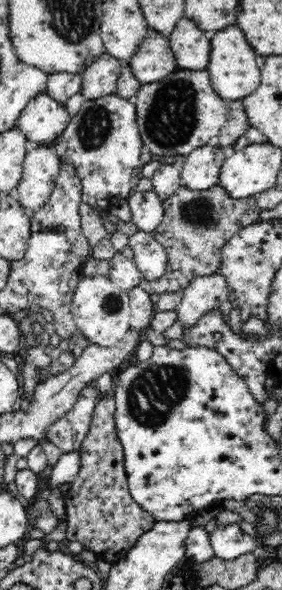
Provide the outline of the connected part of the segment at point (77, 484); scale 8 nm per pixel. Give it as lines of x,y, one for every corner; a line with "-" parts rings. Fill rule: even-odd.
113,394
101,395
96,402
91,426
79,449
81,468
71,482
66,501
67,541
77,541
92,550
98,559
114,565
120,562
137,540
156,524
155,520
131,497
124,467
122,447
115,422

